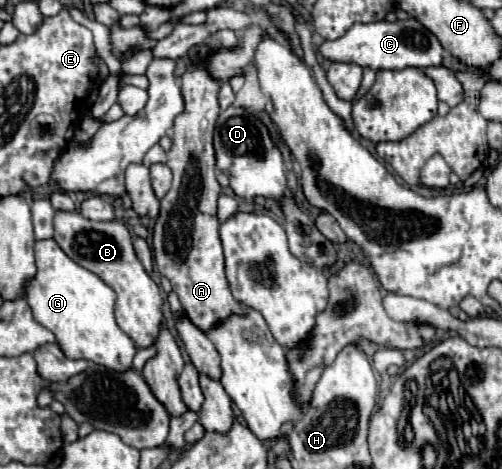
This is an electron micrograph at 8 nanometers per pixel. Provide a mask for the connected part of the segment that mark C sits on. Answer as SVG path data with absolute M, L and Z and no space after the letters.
M415 18L397 22L373 22L373 24L353 24L345 36L319 44L319 52L333 62L353 62L371 70L401 70L401 68L427 68L441 66L443 48L439 40L423 28Z

